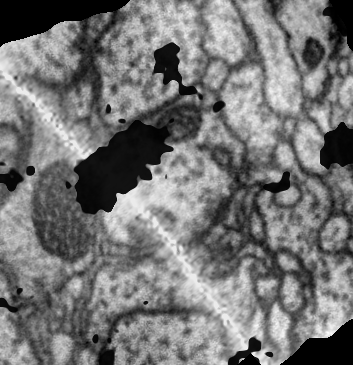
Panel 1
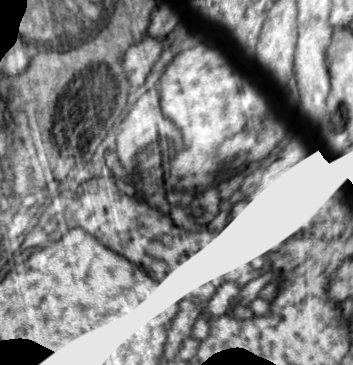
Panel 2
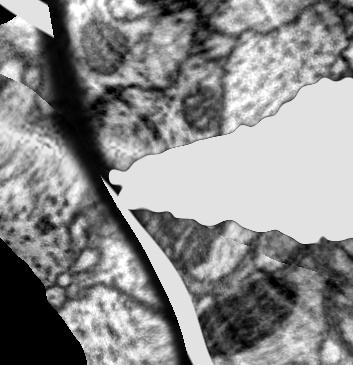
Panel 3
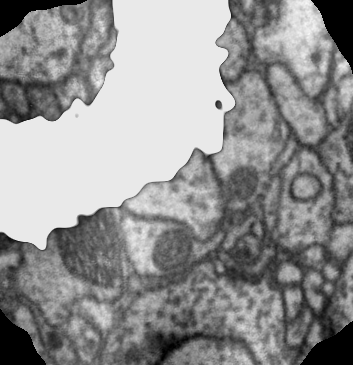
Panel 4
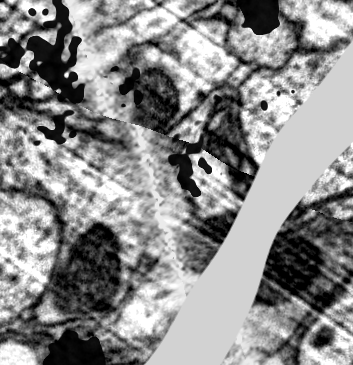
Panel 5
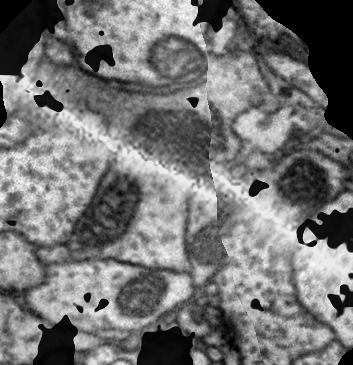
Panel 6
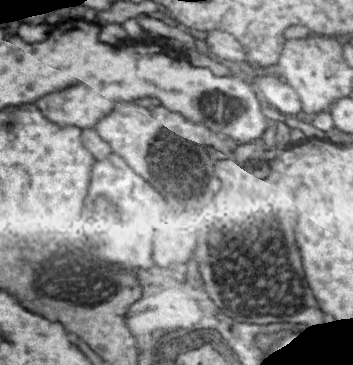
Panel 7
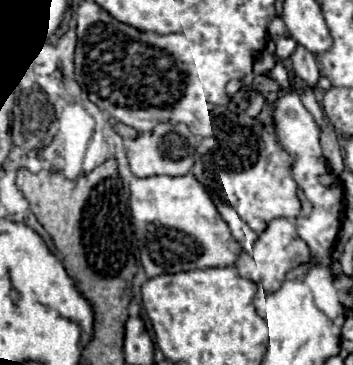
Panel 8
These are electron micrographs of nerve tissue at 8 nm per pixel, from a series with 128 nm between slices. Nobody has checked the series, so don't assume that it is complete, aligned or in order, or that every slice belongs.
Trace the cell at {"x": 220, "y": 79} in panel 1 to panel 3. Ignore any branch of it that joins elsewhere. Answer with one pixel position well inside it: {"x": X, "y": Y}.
{"x": 219, "y": 45}

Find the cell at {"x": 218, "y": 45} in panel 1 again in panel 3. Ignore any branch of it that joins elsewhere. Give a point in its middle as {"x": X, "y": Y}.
{"x": 264, "y": 10}

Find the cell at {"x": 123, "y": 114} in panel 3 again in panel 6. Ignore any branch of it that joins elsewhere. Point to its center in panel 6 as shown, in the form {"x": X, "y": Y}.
{"x": 138, "y": 214}

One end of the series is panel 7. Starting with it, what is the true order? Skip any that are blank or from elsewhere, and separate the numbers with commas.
7, 8, 5, 6, 4, 1, 2, 3

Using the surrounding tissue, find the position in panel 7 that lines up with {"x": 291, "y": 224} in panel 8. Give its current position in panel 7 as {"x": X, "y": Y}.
{"x": 139, "y": 104}

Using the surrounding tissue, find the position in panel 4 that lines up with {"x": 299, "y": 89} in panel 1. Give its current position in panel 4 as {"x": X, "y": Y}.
{"x": 300, "y": 87}

